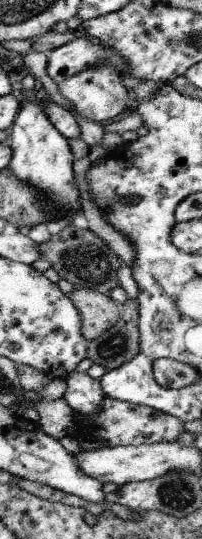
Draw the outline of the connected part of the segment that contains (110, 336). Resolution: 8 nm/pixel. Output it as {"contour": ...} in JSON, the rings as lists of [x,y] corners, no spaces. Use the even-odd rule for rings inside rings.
{"contour":[[[126,299],[124,303],[119,304],[120,317],[110,329],[107,329],[98,335],[96,339],[87,342],[86,357],[92,363],[100,363],[106,371],[120,367],[122,363],[126,363],[130,358],[138,353],[139,347],[139,331],[138,331],[138,305],[135,299]]]}

